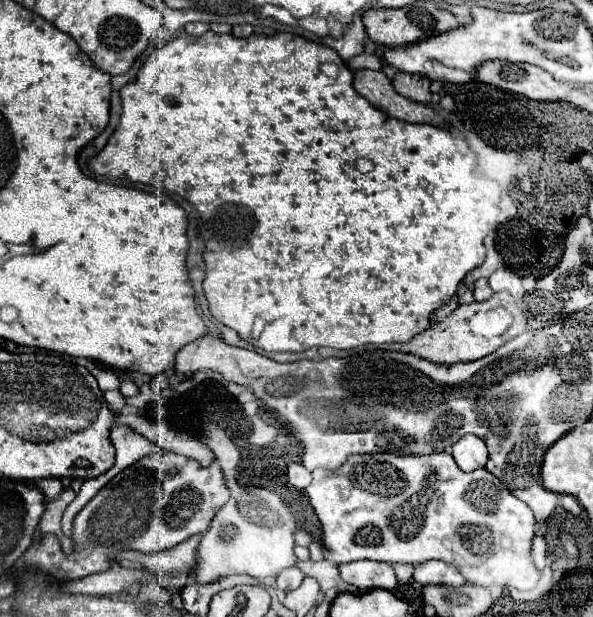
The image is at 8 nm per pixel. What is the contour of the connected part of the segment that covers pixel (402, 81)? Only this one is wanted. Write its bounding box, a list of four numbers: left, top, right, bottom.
[392,72,432,102]

